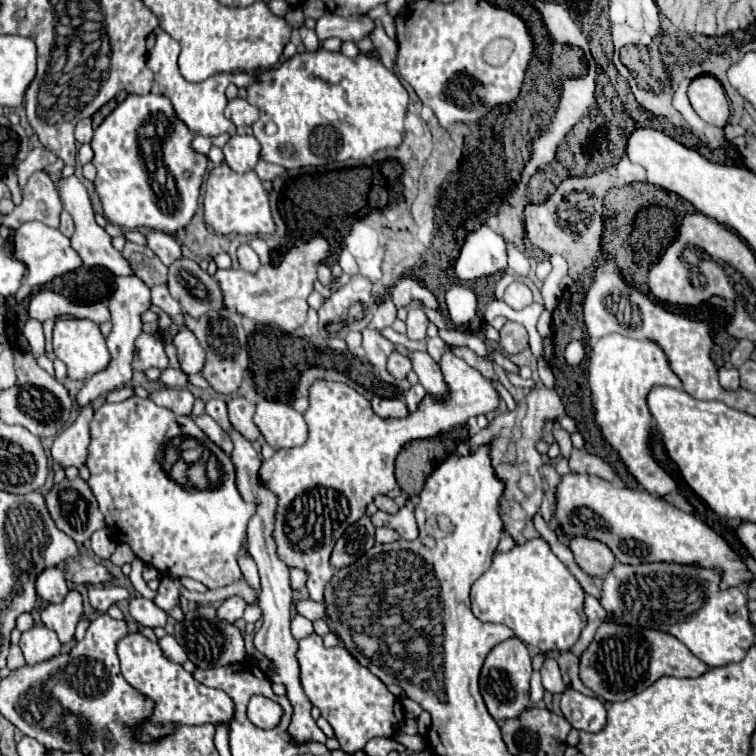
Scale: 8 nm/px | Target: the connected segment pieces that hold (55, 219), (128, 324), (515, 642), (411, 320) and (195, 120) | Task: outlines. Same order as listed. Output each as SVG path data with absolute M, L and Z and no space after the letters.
M36 172L28 178L28 184L22 190L24 202L16 206L16 210L8 216L4 216L2 226L16 230L20 224L28 220L40 220L46 226L58 228L60 224L60 212L62 212L62 202L58 198L58 190L50 176L46 172Z
M116 278L116 290L110 296L110 312L112 312L112 332L106 338L108 350L112 354L112 362L104 372L98 372L90 380L86 380L84 388L78 392L78 404L84 408L84 404L94 402L100 394L108 394L114 388L120 388L132 380L132 358L134 358L134 340L142 334L142 314L148 312L152 306L150 300L150 288L140 278Z
M518 638L504 640L490 650L490 654L482 666L482 672L480 672L480 694L486 702L490 716L496 722L516 718L530 706L530 696L528 696L530 674L532 674L530 654L528 654L526 644L520 642Z
M412 302L408 306L408 318L406 318L406 336L410 340L426 340L426 326L428 326L428 318L420 308L420 302Z
M166 32L156 36L156 46L148 54L148 68L154 72L154 80L158 84L160 94L166 96L172 102L178 120L182 120L192 132L196 132L200 136L218 136L218 134L224 134L224 132L234 132L234 124L228 118L224 118L224 108L226 108L226 102L228 102L226 96L224 96L224 90L230 83L236 84L239 88L246 88L253 82L254 76L244 72L216 74L216 76L212 76L204 82L190 84L180 76L180 70L178 70L178 64L176 64L178 54L180 54L180 44L172 36L168 36Z

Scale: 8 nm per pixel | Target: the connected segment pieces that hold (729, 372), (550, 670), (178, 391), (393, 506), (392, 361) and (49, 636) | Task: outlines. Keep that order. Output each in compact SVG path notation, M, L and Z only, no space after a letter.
M724 366L720 368L720 384L728 390L736 390L740 386L740 376L734 366Z
M546 656L540 674L542 674L542 684L544 684L544 688L546 688L550 694L556 694L556 692L564 692L564 690L566 690L564 682L562 682L562 676L560 676L560 670L558 670L556 658Z
M160 388L150 394L150 400L172 410L178 416L190 416L194 404L194 396L186 388Z
M378 496L378 498L374 500L374 504L376 504L382 512L386 512L386 514L396 514L396 512L400 510L400 506L398 506L392 498L388 498L388 496Z
M392 352L392 356L388 358L386 370L388 370L394 378L402 380L402 378L406 378L406 374L412 370L412 362L410 362L408 356L404 356L404 354L400 354L400 352Z
M34 626L34 628L30 628L28 632L22 634L20 648L24 652L26 662L30 666L34 666L34 664L42 664L42 662L58 656L62 644L60 644L56 632L44 628L44 626L42 628Z

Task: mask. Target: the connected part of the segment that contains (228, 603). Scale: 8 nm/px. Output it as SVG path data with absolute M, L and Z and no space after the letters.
M238 596L228 598L228 600L224 600L224 602L220 604L220 608L216 608L216 616L218 616L220 620L226 620L226 622L234 624L238 618L242 618L244 606L246 606L246 602L244 602L242 598L238 598Z

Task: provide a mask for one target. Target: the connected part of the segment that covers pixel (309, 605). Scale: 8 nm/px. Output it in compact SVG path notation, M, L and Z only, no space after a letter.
M302 600L302 602L298 602L296 610L298 610L298 614L306 616L306 618L312 620L312 622L314 622L314 620L326 620L326 622L328 622L326 606L324 606L324 604L316 604L316 602L312 602L312 600Z

